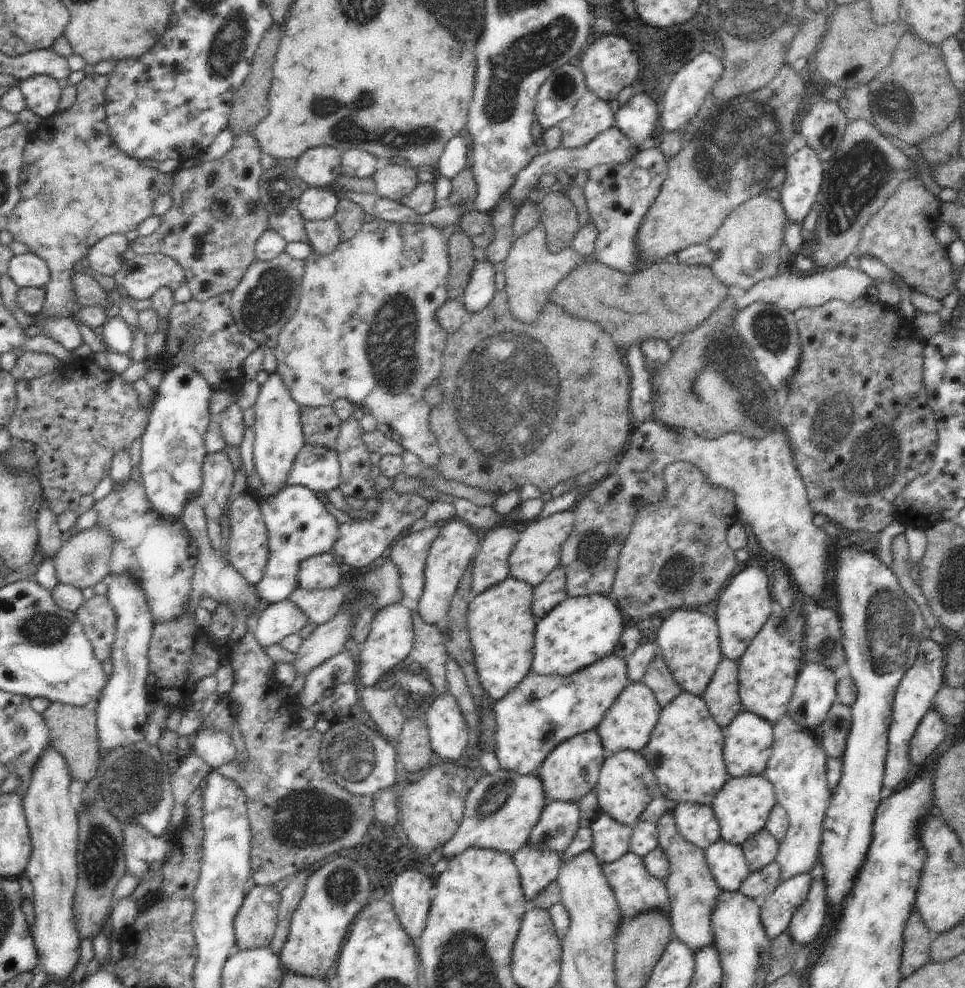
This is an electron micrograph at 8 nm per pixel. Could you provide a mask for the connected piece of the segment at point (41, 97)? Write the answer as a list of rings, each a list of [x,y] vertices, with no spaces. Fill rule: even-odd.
[[[42,74],[21,81],[19,84],[25,98],[26,107],[43,120],[58,112],[63,83],[52,76]]]

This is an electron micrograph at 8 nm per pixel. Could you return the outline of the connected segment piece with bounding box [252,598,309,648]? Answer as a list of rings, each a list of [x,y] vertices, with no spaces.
[[[289,598],[265,606],[253,635],[266,648],[279,643],[286,636],[297,633],[309,623],[308,617]]]

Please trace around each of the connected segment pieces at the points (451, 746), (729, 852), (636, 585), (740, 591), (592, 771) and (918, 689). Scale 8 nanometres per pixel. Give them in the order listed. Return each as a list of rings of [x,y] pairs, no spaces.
[[[449,692],[436,697],[424,718],[429,726],[432,750],[446,760],[458,760],[469,745],[469,726]]]
[[[718,839],[705,850],[705,857],[718,888],[724,891],[738,891],[748,878],[749,866],[741,846]]]
[[[675,462],[664,470],[666,496],[662,502],[641,502],[634,517],[630,534],[624,541],[617,560],[617,571],[612,590],[608,594],[631,620],[642,620],[650,616],[661,616],[664,610],[698,608],[716,600],[724,582],[732,576],[739,565],[734,551],[728,546],[729,526],[738,520],[736,501],[732,490],[722,490],[706,482],[702,470],[690,462]]]
[[[748,567],[737,575],[719,597],[716,606],[716,622],[719,632],[722,656],[726,659],[738,661],[750,646],[752,639],[762,630],[770,613],[776,609],[770,597],[770,587],[766,573],[760,568]]]
[[[597,729],[578,734],[554,748],[542,762],[542,766],[533,772],[534,776],[542,780],[546,804],[558,801],[579,803],[586,794],[590,794],[596,788],[605,757]]]
[[[922,639],[919,644],[916,660],[897,686],[892,704],[892,722],[888,730],[888,746],[883,774],[883,791],[885,794],[894,792],[903,785],[904,778],[911,768],[910,756],[908,756],[910,740],[912,740],[922,718],[931,709],[934,695],[944,685],[945,662],[941,646],[932,639]]]

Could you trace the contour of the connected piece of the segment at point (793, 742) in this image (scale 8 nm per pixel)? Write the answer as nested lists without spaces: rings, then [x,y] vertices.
[[[785,714],[773,724],[772,754],[762,776],[768,778],[774,786],[776,802],[783,806],[788,817],[788,832],[779,843],[775,861],[780,864],[780,878],[770,886],[767,893],[772,894],[782,882],[799,874],[812,872],[818,864],[818,850],[822,842],[822,826],[832,793],[827,784],[826,762],[828,754],[824,752],[822,741],[814,733],[798,726],[792,716]]]

